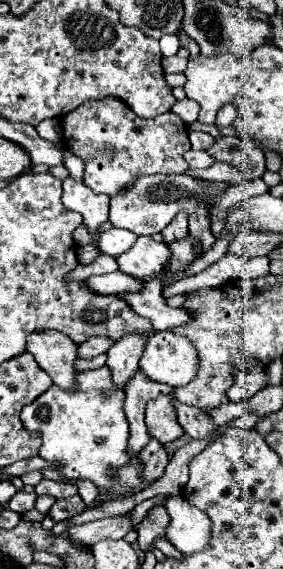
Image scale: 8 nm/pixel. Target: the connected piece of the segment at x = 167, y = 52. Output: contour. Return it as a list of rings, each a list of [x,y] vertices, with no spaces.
[[[168,34],[160,38],[160,46],[162,46],[164,56],[176,56],[176,52],[180,50],[180,40],[176,34]]]

